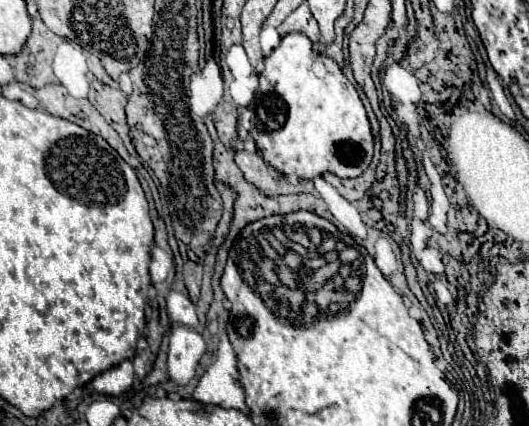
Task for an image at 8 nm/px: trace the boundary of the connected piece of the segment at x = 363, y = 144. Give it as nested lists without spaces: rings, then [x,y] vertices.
[[[301,33],[285,35],[279,47],[265,57],[265,69],[259,75],[259,87],[249,109],[253,113],[249,133],[255,139],[263,161],[281,175],[295,173],[301,179],[315,179],[323,173],[333,173],[337,177],[351,179],[359,177],[371,163],[373,135],[357,89],[329,57],[315,53],[311,49],[311,41]]]

